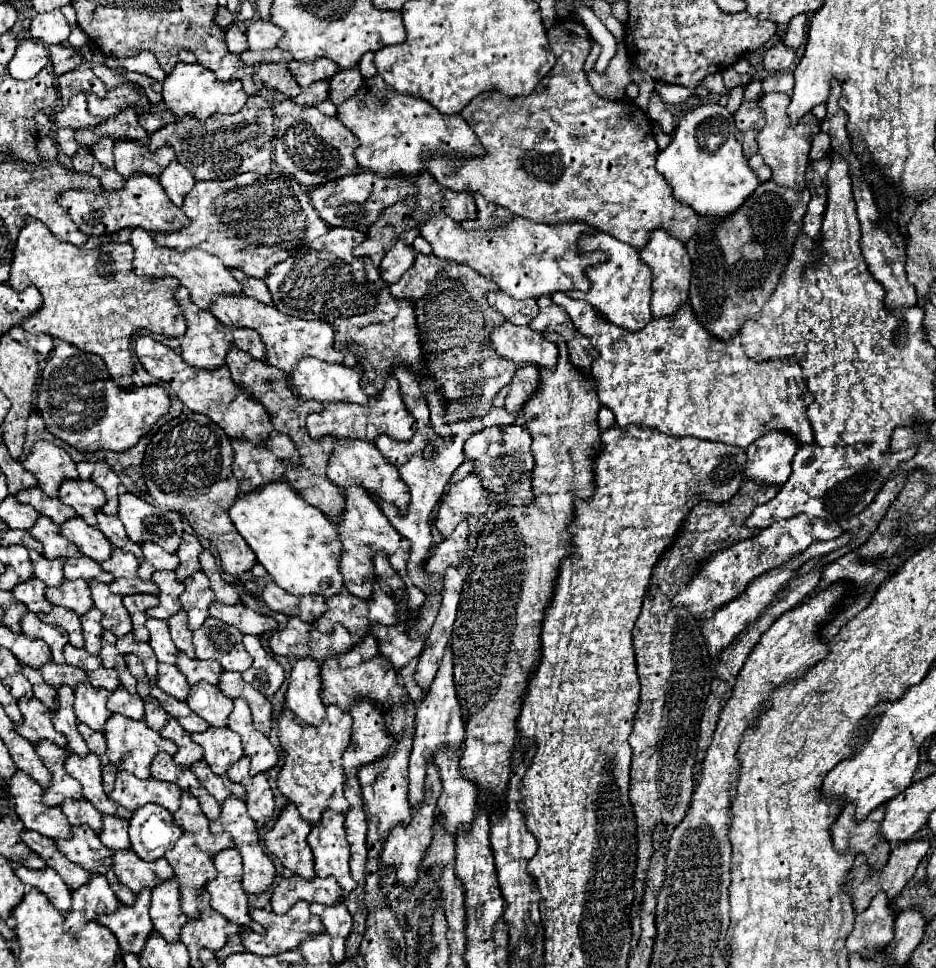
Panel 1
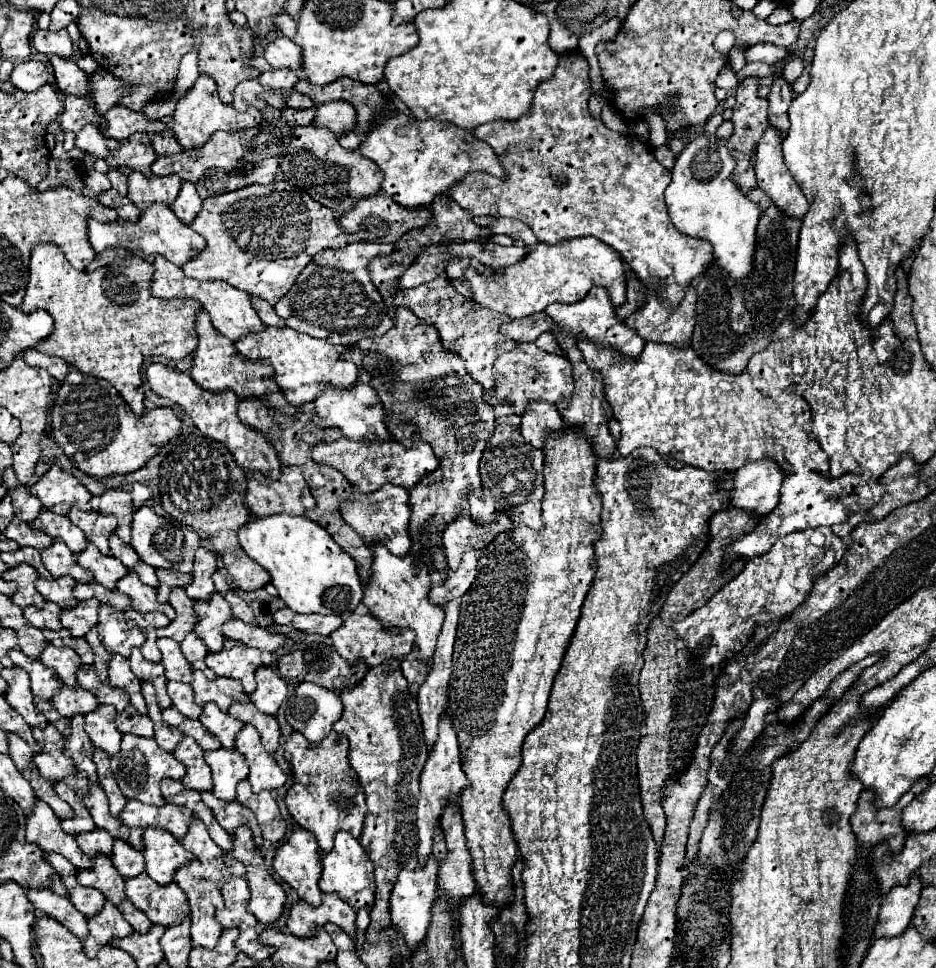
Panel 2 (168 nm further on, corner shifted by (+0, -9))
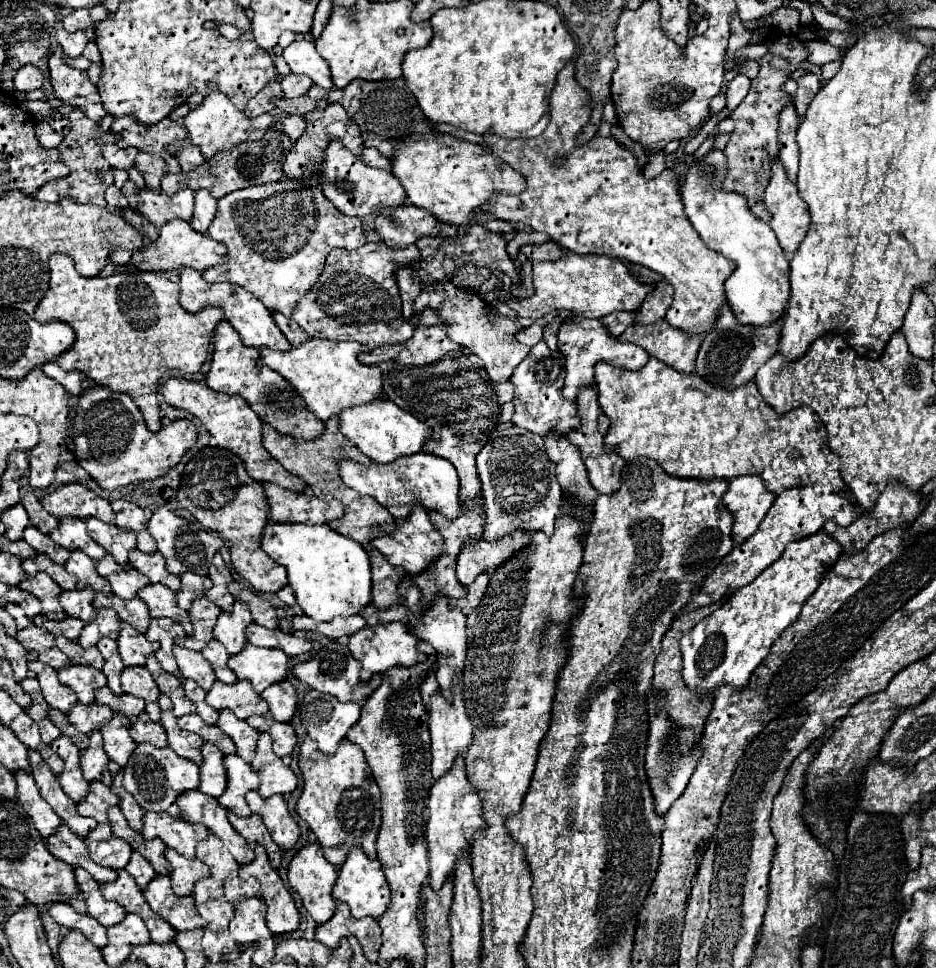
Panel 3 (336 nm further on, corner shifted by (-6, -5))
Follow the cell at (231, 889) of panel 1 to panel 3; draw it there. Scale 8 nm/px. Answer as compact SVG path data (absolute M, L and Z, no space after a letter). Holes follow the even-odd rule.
M247 898L239 902L235 908L235 918L229 924L231 938L239 946L251 946L253 942L261 942L269 938L275 940L265 924L265 914L267 914L265 902L259 898Z

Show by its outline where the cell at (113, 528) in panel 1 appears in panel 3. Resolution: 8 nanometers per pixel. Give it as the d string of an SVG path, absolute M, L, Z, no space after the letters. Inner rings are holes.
M133 550L133 552L129 554L129 564L131 564L137 572L145 574L151 582L161 582L161 584L165 584L167 588L171 588L173 592L179 592L181 580L179 580L179 576L173 576L173 574L167 572L167 568L165 568L165 558L163 558L159 552L155 552L155 554L143 554L143 552L139 552L139 550Z

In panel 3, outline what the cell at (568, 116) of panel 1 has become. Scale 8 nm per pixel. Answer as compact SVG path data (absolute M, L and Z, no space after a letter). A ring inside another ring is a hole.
M569 62L563 68L563 72L559 72L557 84L549 100L551 120L541 136L505 140L493 134L485 134L485 142L489 144L491 152L503 162L507 162L513 170L521 172L521 176L525 176L527 190L521 192L521 196L497 194L493 196L493 200L489 200L489 204L485 204L483 212L493 214L495 218L511 222L511 224L525 222L535 232L549 234L553 242L561 244L565 250L571 250L577 254L603 254L609 258L627 260L631 264L641 264L645 268L659 272L675 288L675 300L671 308L667 310L665 320L673 328L679 328L687 334L705 336L715 326L719 310L727 302L723 284L735 270L735 264L723 254L709 250L703 244L703 240L697 236L693 224L683 212L683 202L679 196L679 180L669 168L665 168L661 176L647 180L639 172L635 156L629 150L625 150L621 144L617 144L613 136L603 138L595 134L585 146L575 144L577 134L583 130L583 126L589 124L591 108L585 108L585 92L581 92L581 86L573 78L573 70L575 66L573 62ZM557 158L565 158L563 166L553 166Z

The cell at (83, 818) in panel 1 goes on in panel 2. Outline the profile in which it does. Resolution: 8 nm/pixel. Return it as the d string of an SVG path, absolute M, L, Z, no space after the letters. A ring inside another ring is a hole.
M95 828L91 832L81 832L75 836L79 848L87 854L87 856L95 856L95 852L103 852L103 854L111 854L111 840L113 836L107 834L103 828Z

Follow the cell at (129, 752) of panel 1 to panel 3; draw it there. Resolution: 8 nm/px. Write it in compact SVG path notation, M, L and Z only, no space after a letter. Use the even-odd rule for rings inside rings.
M139 744L123 770L123 786L145 812L169 812L173 818L179 818L181 812L177 798L187 790L199 788L199 766L191 760L179 758L171 748Z

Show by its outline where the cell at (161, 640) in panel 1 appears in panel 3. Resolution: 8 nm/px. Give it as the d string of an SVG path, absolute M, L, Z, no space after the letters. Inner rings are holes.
M173 646L173 654L175 654L175 660L179 664L179 670L181 670L183 678L195 680L205 692L209 692L213 682L217 680L215 672L213 672L213 666L199 652L187 650L183 646Z

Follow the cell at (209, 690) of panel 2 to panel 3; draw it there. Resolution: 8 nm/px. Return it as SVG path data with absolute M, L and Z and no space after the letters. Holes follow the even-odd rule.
M241 680L233 686L217 682L207 692L207 704L215 710L231 710L237 718L247 720L253 714L267 714L269 706L265 700L253 690L249 680Z

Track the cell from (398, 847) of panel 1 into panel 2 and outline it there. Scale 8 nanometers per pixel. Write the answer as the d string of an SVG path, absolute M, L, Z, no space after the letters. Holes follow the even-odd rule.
M439 828L439 832L435 832L435 844L433 844L433 854L429 854L425 866L415 868L413 872L409 870L401 870L397 876L397 882L393 884L391 890L391 920L395 926L399 926L401 934L407 940L409 950L415 948L415 944L421 944L425 932L427 932L427 924L431 918L431 902L435 900L437 894L437 872L439 872L439 860L443 860L443 832Z

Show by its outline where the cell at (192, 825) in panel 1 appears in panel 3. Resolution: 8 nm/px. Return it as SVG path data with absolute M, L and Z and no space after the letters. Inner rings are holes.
M209 834L209 838L197 846L197 858L209 866L211 876L217 880L225 880L229 874L235 874L239 870L239 864L229 852L223 850L221 840L217 840L213 834Z

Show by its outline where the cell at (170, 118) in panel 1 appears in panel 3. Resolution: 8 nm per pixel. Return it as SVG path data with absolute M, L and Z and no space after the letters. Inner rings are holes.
M189 144L189 146L181 148L181 152L177 154L177 160L179 160L179 164L181 164L183 172L191 172L191 170L193 170L193 168L197 168L201 162L205 162L203 154L201 154L201 152L199 152L199 148L197 148L197 146L193 146L193 144Z

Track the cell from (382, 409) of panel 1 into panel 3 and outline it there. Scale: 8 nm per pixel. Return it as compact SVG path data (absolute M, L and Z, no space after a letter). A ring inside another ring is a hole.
M419 452L417 456L405 456L401 460L395 460L393 464L373 462L371 466L363 466L343 458L339 466L341 466L341 478L349 488L375 498L397 520L405 520L415 506L421 506L429 512L431 510L441 512L449 520L455 520L463 512L459 500L459 476L453 464L445 458Z

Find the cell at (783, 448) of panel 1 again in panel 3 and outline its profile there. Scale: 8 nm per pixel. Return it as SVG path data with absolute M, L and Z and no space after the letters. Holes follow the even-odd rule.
M739 476L729 482L729 490L723 496L725 508L733 514L733 542L743 544L755 534L757 526L771 508L775 496L765 492L765 484L757 476Z

